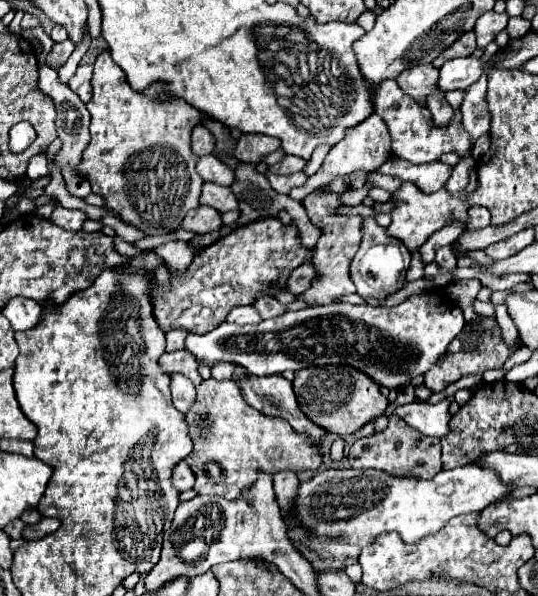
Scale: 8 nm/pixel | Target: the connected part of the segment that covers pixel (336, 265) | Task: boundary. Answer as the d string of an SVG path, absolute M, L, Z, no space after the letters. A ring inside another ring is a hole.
M321 188L307 195L303 205L307 209L309 219L322 230L323 235L317 241L311 257L311 263L317 269L317 277L313 279L309 289L297 297L297 301L305 301L307 305L329 305L339 301L347 293L355 293L353 281L349 279L349 263L361 243L361 217L351 217L345 223L345 217L336 213L337 207L344 205L340 201L339 194L324 191Z

